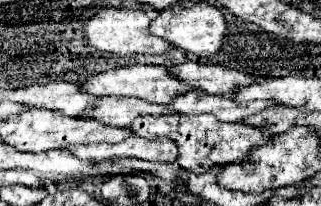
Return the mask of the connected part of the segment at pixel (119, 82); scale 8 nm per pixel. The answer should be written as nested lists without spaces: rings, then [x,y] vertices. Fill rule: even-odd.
[[[131,65],[131,67],[115,67],[109,69],[105,73],[97,73],[85,81],[79,83],[81,91],[95,95],[95,97],[105,97],[105,95],[119,95],[119,97],[139,97],[139,99],[147,99],[151,103],[157,105],[167,105],[169,101],[173,101],[173,97],[181,95],[187,91],[187,85],[183,81],[177,81],[167,67],[159,67],[159,65]]]

